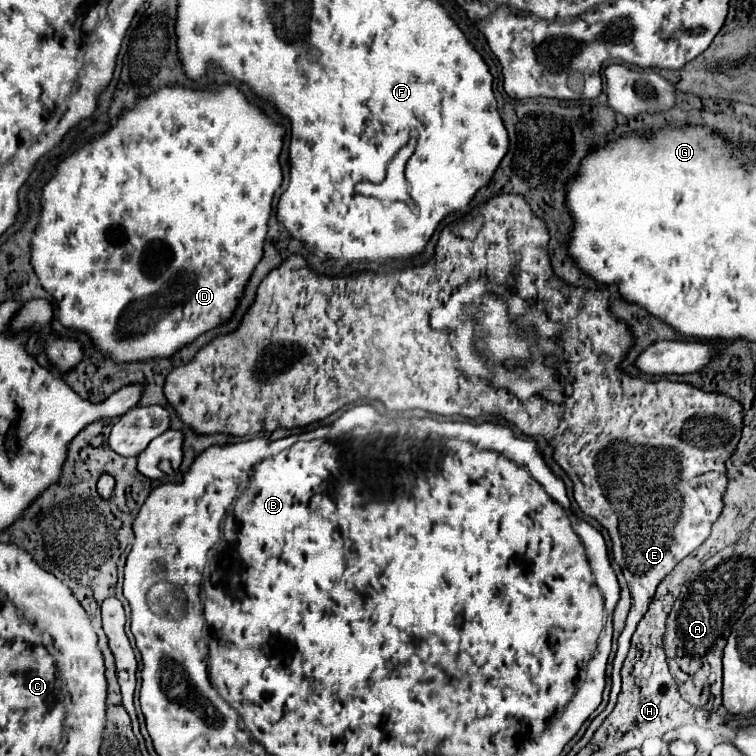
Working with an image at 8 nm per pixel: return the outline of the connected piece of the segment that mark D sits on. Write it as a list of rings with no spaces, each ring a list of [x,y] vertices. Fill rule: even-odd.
[[[172,84],[172,86],[160,86],[156,92],[148,96],[138,96],[132,108],[122,110],[116,126],[112,126],[110,130],[106,130],[96,138],[90,138],[84,146],[80,146],[64,160],[60,160],[56,164],[54,176],[40,190],[42,212],[30,244],[32,270],[38,276],[44,290],[50,292],[52,298],[56,300],[60,324],[86,334],[92,340],[94,348],[104,358],[110,358],[118,364],[172,358],[178,350],[192,344],[198,336],[226,324],[240,304],[240,296],[244,294],[244,284],[248,284],[248,276],[252,276],[256,264],[264,254],[262,248],[272,212],[272,198],[274,198],[272,192],[276,192],[282,184],[282,168],[280,168],[282,140],[284,140],[284,126],[266,116],[264,110],[258,108],[256,104],[250,104],[246,94],[238,86],[210,84],[206,88],[190,88]]]

